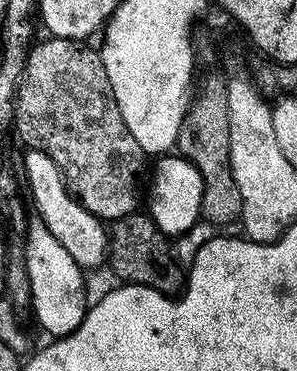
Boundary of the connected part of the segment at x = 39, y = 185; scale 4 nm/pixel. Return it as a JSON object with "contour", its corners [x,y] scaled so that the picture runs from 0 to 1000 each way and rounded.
{"contour":[[[91,402],[77,423],[77,466],[84,499],[104,507],[104,531],[118,539],[114,571],[145,593],[152,612],[178,628],[246,698],[283,730],[320,725],[364,701],[367,617],[333,588],[316,585],[286,555],[226,512],[212,474],[199,466],[192,439],[121,402]]]}

